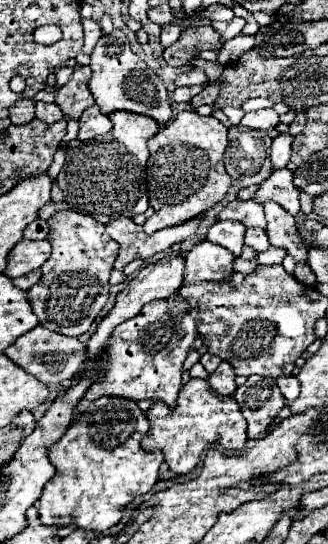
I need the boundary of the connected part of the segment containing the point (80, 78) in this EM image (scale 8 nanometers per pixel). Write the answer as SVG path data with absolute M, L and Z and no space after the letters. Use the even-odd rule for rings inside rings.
M78 67L70 81L56 91L56 105L62 109L64 117L78 119L82 111L94 105L94 97L88 91L88 79L92 75L90 67Z

